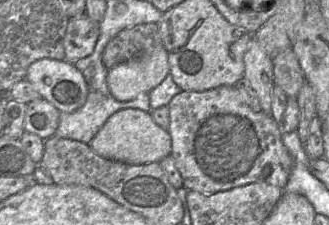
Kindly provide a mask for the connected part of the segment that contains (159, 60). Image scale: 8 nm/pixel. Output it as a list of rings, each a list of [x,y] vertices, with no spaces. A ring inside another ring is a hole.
[[[161,43],[108,69],[107,84],[116,100],[127,102],[141,93],[149,93],[161,84],[169,73],[168,52]]]

